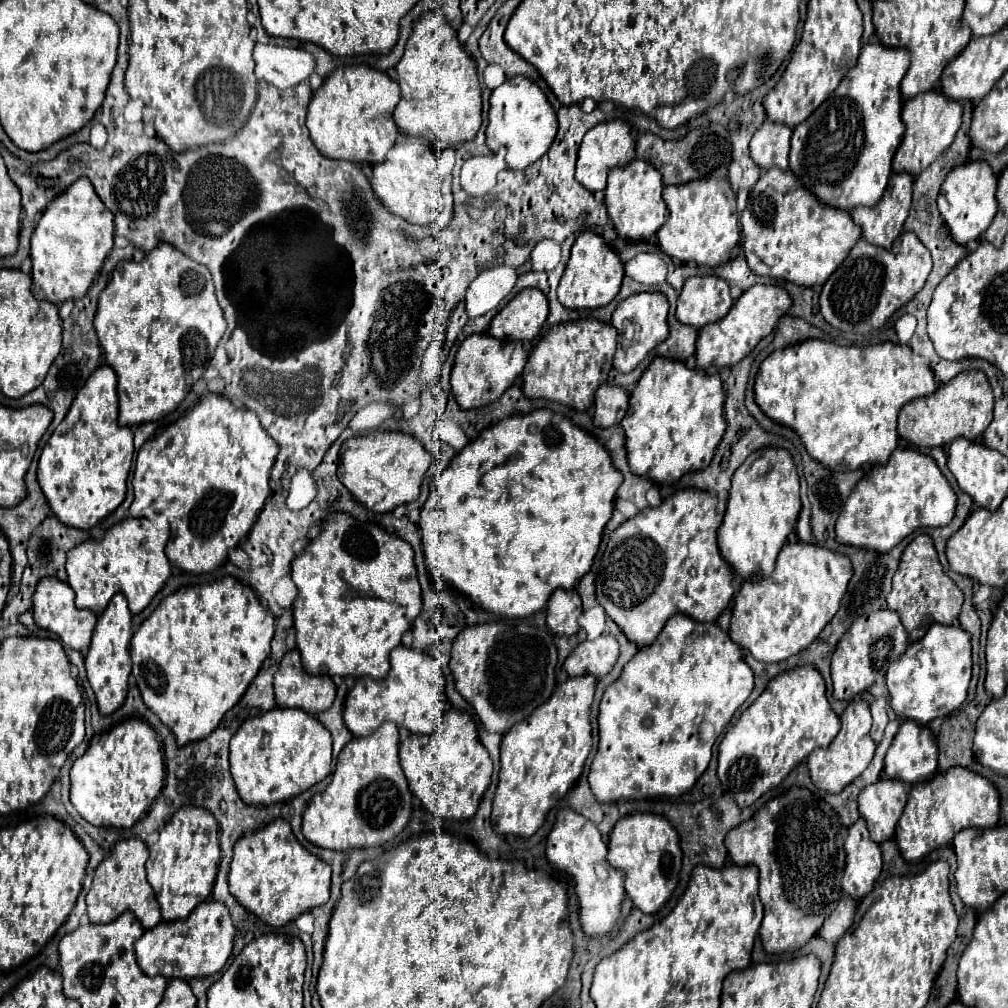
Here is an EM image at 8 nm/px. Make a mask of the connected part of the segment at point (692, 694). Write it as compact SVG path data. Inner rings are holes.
M675 614L675 616L671 616L671 620L667 620L667 624L663 626L663 632L659 632L657 640L655 640L653 644L641 648L641 650L625 664L623 674L621 674L611 686L607 686L607 690L605 690L605 694L603 694L603 700L601 700L601 714L599 714L599 750L597 750L597 754L595 754L595 760L593 760L593 764L591 764L591 774L589 774L589 782L591 782L591 792L593 792L593 796L595 796L599 802L615 802L615 800L619 800L621 796L635 796L635 794L639 794L639 798L657 798L662 796L681 796L681 794L689 792L689 790L693 788L693 784L697 782L697 778L705 772L705 768L707 768L707 764L709 764L709 760L711 760L713 742L715 742L715 738L709 740L709 742L703 742L703 740L699 738L699 734L697 734L699 724L701 724L703 720L713 722L713 724L715 724L715 732L721 734L721 730L731 722L733 714L735 714L737 708L749 698L751 692L753 692L753 670L751 670L749 664L745 662L741 648L729 638L729 634L727 634L725 630L721 630L715 622L703 624L703 622L691 620L687 614ZM635 766L639 766L639 784L635 784L633 790L619 786L623 780L627 780L627 778L631 776L631 770L633 770Z

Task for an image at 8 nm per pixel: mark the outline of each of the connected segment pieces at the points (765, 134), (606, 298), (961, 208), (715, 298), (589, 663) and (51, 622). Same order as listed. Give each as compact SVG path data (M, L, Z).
M765 120L761 128L755 132L751 140L751 158L761 168L781 168L787 170L787 154L789 154L789 138L791 128L785 124L775 124Z
M583 232L577 238L577 242L573 244L571 258L569 258L563 278L559 282L559 288L557 288L559 302L571 310L581 310L581 308L593 310L593 308L607 306L619 294L623 276L625 276L623 262L619 258L619 254L615 252L615 248L609 246L601 236Z
M985 160L955 166L947 174L947 178L941 186L937 204L939 204L939 212L945 220L945 224L949 228L949 234L955 242L965 246L967 242L977 240L989 228L993 216L997 214L995 192L997 192L997 176L993 174L991 166Z
M693 276L685 280L677 300L675 318L681 324L701 328L721 320L733 304L729 284L717 276Z
M599 636L597 640L581 642L565 660L563 668L569 676L593 674L595 678L607 676L619 656L619 644L613 636Z
M43 578L37 584L37 590L33 594L33 618L39 628L45 628L61 638L61 642L73 650L83 650L91 642L91 634L97 622L97 616L91 610L75 608L73 604L73 588L67 582L55 580L55 578Z

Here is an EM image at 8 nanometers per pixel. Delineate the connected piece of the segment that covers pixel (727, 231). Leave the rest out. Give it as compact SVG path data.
M693 180L679 186L665 186L663 200L669 210L669 220L659 228L657 238L661 250L681 262L695 262L697 266L715 268L727 262L729 252L739 244L741 226L735 204L735 192L729 180Z

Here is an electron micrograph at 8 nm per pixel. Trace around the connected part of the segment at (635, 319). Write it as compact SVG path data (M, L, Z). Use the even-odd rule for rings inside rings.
M661 292L633 294L615 308L611 324L617 330L617 352L613 356L613 368L617 372L627 374L635 370L645 360L645 356L667 338L669 332L667 312L669 312L669 304Z

